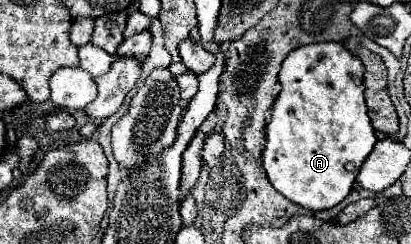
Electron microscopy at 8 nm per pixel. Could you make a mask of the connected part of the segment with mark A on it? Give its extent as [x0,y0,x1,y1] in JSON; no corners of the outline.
[263,41,377,211]

